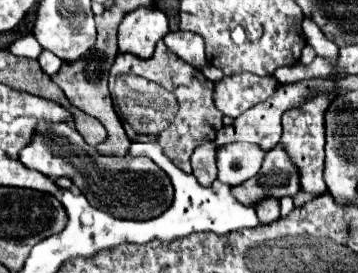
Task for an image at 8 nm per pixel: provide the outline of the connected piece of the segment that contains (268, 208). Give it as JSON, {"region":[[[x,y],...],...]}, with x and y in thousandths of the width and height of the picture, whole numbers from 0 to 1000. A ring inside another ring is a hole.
{"region":[[[743,725],[715,747],[715,784],[726,821],[760,821],[782,799],[782,747],[771,725]]]}

